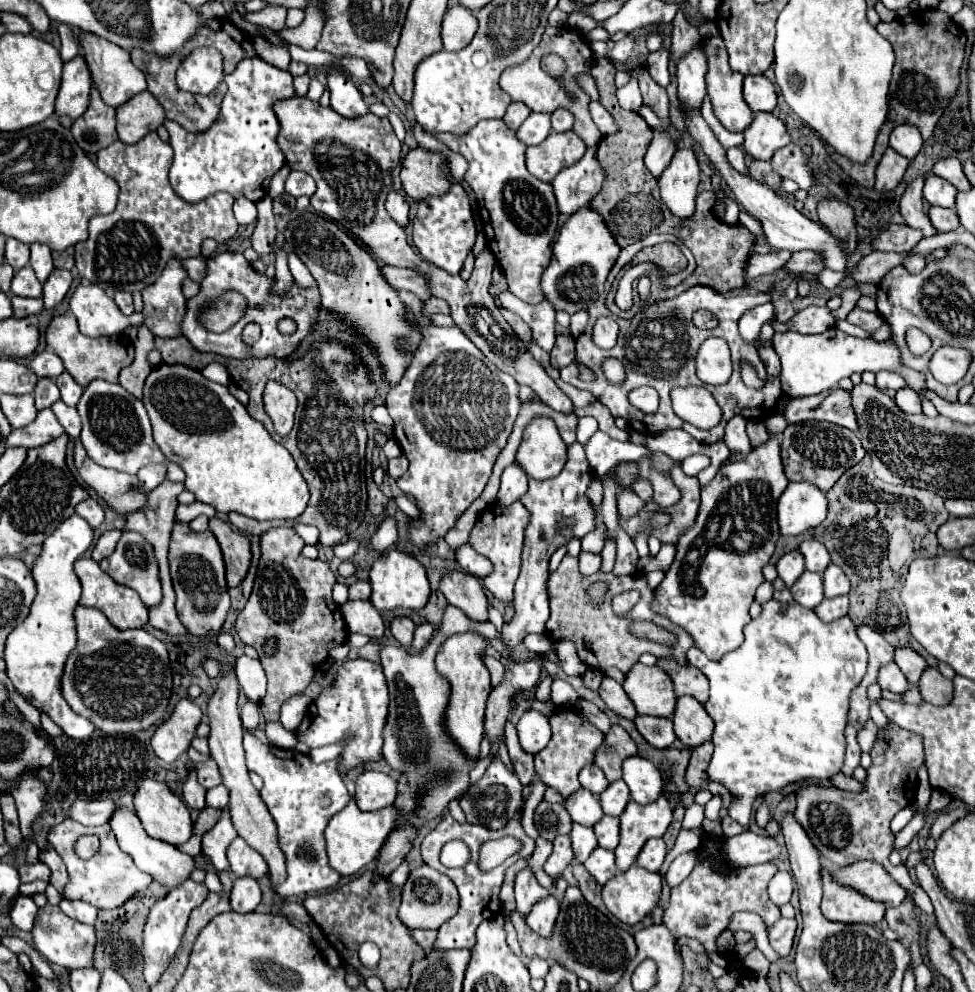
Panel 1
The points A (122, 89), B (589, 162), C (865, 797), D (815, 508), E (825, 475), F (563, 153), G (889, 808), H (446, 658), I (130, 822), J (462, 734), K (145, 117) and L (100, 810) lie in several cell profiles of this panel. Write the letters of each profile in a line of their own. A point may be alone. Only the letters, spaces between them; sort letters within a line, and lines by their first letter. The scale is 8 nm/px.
A
B
C G
D
E
F
H J
I
K
L

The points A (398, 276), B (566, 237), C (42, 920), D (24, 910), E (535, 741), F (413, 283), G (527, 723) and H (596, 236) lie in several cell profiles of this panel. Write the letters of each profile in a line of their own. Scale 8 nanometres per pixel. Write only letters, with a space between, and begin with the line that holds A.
A F
B H
C
D
E G

